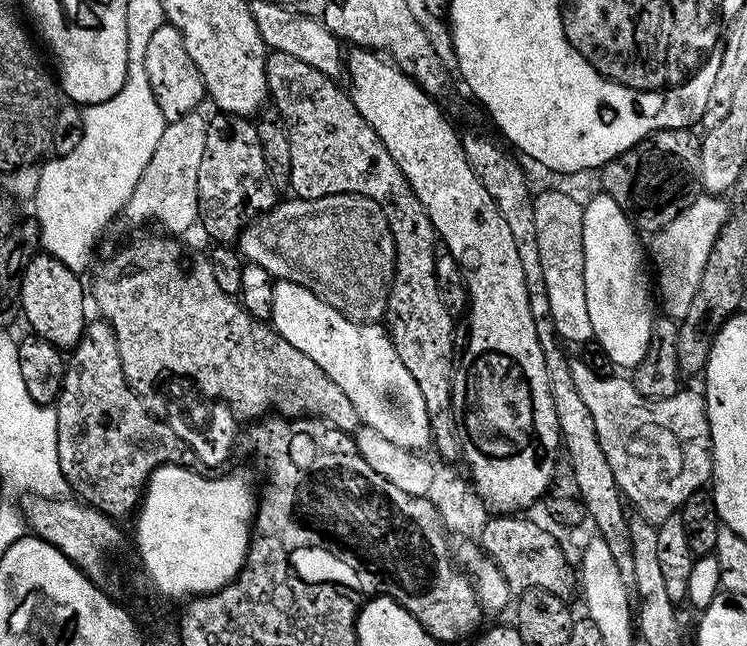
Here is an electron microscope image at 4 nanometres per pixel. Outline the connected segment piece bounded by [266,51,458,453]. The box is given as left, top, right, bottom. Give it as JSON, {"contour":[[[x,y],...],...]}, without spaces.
{"contour":[[[269,51],[268,61],[266,62],[266,82],[268,83],[269,97],[271,97],[273,101],[276,99],[274,108],[280,112],[282,119],[285,120],[286,130],[289,132],[291,191],[302,200],[317,200],[318,198],[326,198],[334,194],[346,194],[349,192],[350,194],[358,194],[359,196],[369,196],[370,199],[376,201],[377,204],[383,207],[386,218],[388,219],[388,225],[392,228],[392,237],[396,243],[396,266],[392,269],[392,278],[388,285],[388,308],[384,312],[382,320],[386,325],[388,337],[392,339],[394,350],[398,350],[398,358],[402,358],[403,364],[406,365],[406,370],[410,370],[410,374],[414,377],[414,382],[418,382],[418,386],[421,387],[422,398],[426,398],[426,410],[430,414],[430,422],[432,423],[432,444],[434,448],[437,448],[440,452],[453,451],[455,453],[458,444],[454,439],[454,421],[452,419],[452,370],[454,367],[454,353],[458,348],[458,328],[457,325],[456,328],[452,325],[452,320],[454,320],[453,313],[448,312],[442,302],[440,291],[438,290],[438,282],[434,274],[434,258],[436,257],[438,247],[436,227],[430,222],[430,218],[426,214],[422,202],[418,202],[418,198],[414,194],[410,182],[406,182],[406,178],[402,174],[398,162],[394,162],[394,158],[390,158],[390,150],[386,150],[386,146],[382,146],[382,138],[378,138],[378,134],[374,134],[370,122],[366,122],[366,118],[362,118],[362,114],[358,114],[351,95],[349,95],[345,89],[343,92],[343,90],[336,85],[337,81],[333,79],[333,77],[314,70],[314,66],[306,66],[306,62],[302,62],[302,58],[294,58],[294,54],[282,54],[281,52]]]}

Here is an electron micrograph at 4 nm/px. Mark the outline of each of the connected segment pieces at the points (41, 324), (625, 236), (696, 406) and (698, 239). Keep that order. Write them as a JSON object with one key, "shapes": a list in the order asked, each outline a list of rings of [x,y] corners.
{"shapes":[[[[37,254],[32,261],[24,267],[20,275],[20,311],[23,319],[28,319],[28,324],[35,335],[41,336],[46,342],[50,342],[61,350],[71,350],[76,347],[77,342],[82,338],[86,317],[84,317],[84,296],[86,300],[86,284],[79,275],[71,272],[58,258],[47,254]]],[[[597,194],[584,204],[582,246],[586,311],[590,314],[590,326],[594,326],[595,343],[600,344],[610,362],[620,370],[636,368],[638,362],[646,358],[652,337],[654,284],[639,238],[637,229],[614,198]]],[[[580,358],[571,365],[574,386],[594,418],[598,442],[614,470],[621,497],[654,525],[677,515],[686,498],[712,479],[712,439],[703,395],[681,390],[670,398],[647,400],[623,375],[599,376]]],[[[701,194],[670,226],[651,233],[652,252],[650,248],[650,264],[654,269],[654,284],[658,289],[658,304],[663,315],[679,322],[690,310],[690,302],[694,302],[694,294],[698,290],[698,282],[702,282],[702,272],[706,270],[706,260],[710,258],[710,250],[714,246],[720,231],[730,219],[730,204],[727,199],[716,194]]]]}

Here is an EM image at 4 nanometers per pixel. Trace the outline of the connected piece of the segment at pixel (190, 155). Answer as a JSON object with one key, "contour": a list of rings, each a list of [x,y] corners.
{"contour":[[[195,111],[165,123],[162,138],[158,138],[158,146],[154,149],[154,158],[146,162],[146,170],[142,170],[142,178],[138,178],[138,186],[134,186],[134,194],[130,194],[124,206],[125,217],[129,216],[136,224],[157,220],[168,234],[180,234],[176,232],[184,232],[197,223],[200,215],[198,165],[202,162],[202,150],[206,150],[208,125],[207,119],[200,115]]]}

